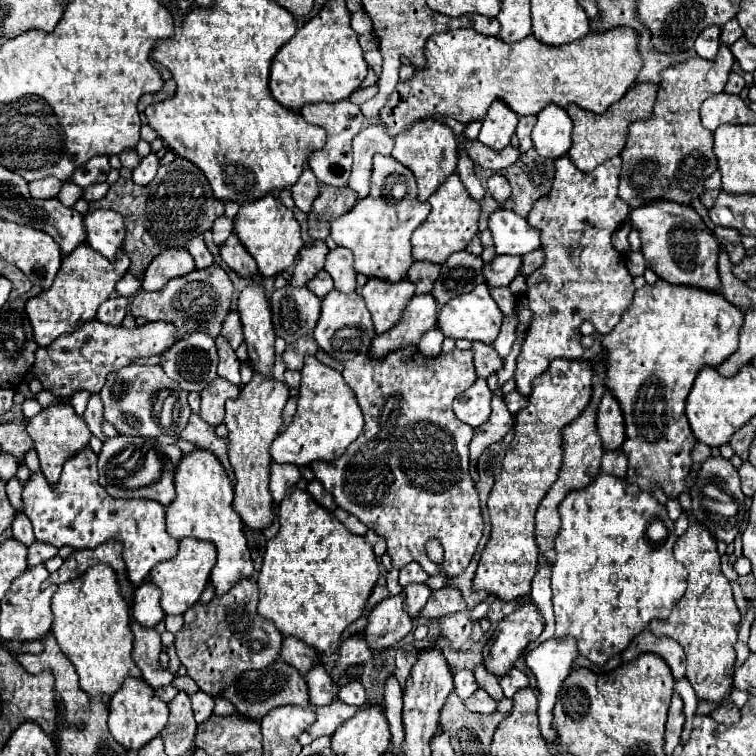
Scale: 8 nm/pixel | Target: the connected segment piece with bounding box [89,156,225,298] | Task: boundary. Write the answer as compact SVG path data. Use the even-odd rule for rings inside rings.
M177 156L171 164L161 164L157 170L157 176L147 184L147 186L139 186L131 180L123 180L119 178L107 192L105 198L95 200L89 204L89 210L115 210L125 218L125 228L127 228L127 240L125 246L149 246L151 254L147 254L147 260L135 260L141 258L139 254L131 252L133 262L137 262L139 266L131 266L125 276L115 284L115 292L117 296L133 296L143 282L143 270L147 268L147 262L161 254L165 244L177 244L177 248L185 248L187 242L199 234L203 234L205 230L211 230L213 222L217 216L223 216L225 212L225 204L223 200L215 198L209 180L205 178L205 174L189 160Z

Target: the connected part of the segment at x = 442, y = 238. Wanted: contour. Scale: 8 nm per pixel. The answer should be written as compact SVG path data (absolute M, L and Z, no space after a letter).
M457 172L447 176L447 180L429 198L429 204L431 204L431 214L413 232L413 258L443 264L453 252L463 250L475 238L481 206L477 200L473 200L469 196L469 192Z

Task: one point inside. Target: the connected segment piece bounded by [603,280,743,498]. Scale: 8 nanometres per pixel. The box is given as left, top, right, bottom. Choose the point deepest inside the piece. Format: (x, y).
(669, 332)

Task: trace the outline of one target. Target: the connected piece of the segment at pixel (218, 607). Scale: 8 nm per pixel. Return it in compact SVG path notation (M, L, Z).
M243 580L235 584L221 598L215 596L209 604L195 604L185 612L185 624L175 634L175 648L187 674L197 686L217 698L231 680L247 670L263 670L279 656L283 636L273 622L263 620L257 614L259 590L255 580Z

